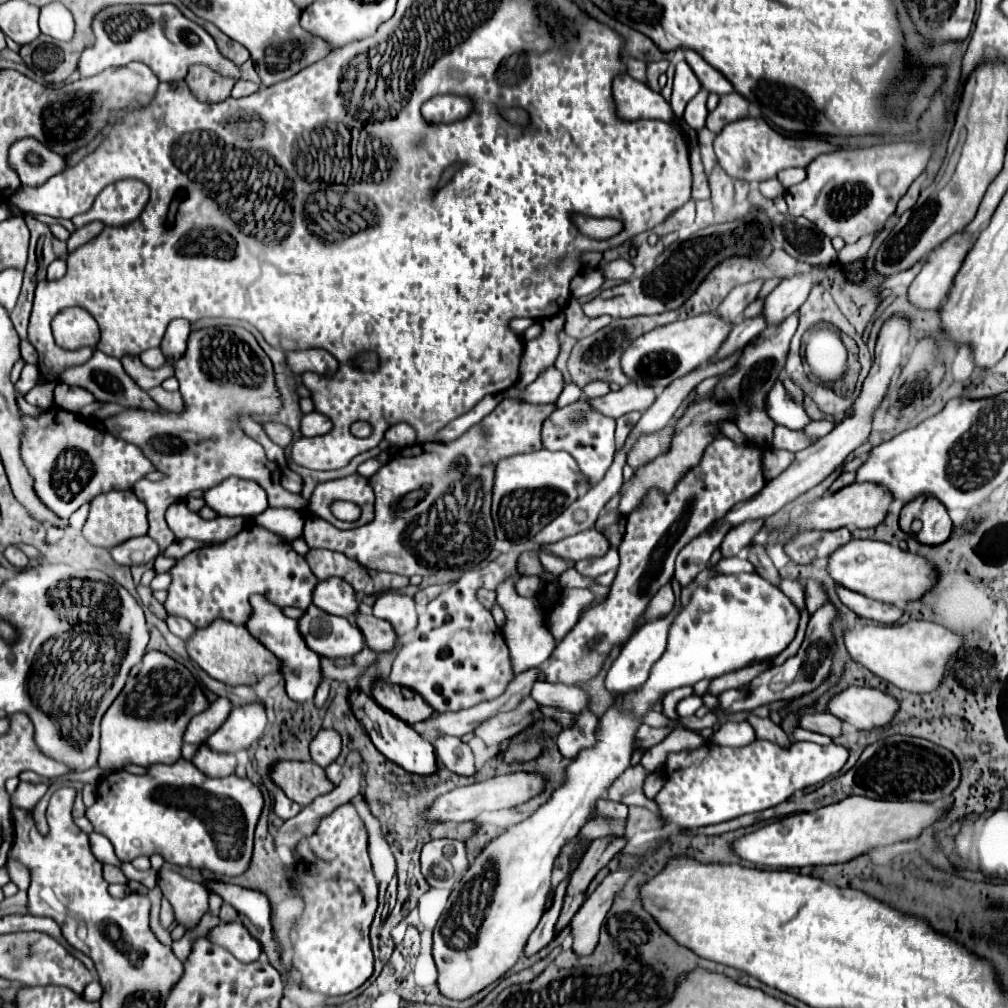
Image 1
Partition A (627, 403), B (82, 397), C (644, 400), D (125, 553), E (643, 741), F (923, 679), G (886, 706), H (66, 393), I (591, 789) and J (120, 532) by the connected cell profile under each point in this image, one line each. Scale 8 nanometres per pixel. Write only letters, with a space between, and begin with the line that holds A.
A C
B H
D
E
F
G
I
J

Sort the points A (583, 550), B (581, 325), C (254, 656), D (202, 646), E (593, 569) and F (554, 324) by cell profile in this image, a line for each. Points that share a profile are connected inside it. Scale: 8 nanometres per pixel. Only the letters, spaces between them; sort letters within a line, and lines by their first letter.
A
B
C D
E
F

